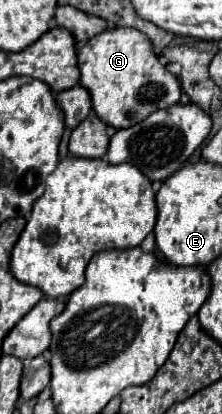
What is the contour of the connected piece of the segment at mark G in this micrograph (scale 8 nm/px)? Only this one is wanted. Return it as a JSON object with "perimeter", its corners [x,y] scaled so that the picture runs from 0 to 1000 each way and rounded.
{"perimeter":[[[500,68],[347,121],[365,188],[356,203],[401,217],[428,275],[509,309],[581,309],[671,275],[779,256],[815,237],[797,184],[743,169],[680,121],[680,101],[599,68]]]}

